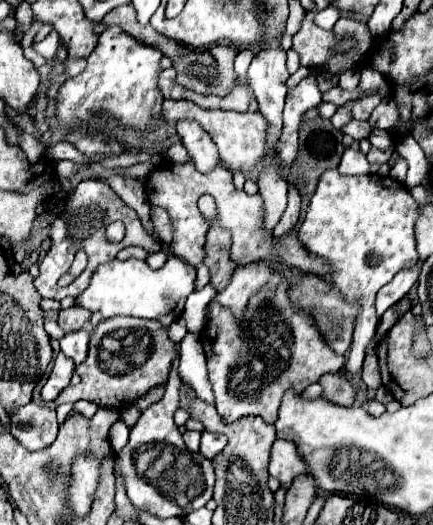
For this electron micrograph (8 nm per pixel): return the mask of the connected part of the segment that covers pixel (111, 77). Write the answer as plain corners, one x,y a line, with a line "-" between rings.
118,26
106,28
98,38
86,68
60,88
58,120
66,126
78,126
88,122
90,116
100,110
110,112
122,124
140,130
144,130
148,124
158,124
152,114
162,110
162,94
156,90
158,74
162,70
160,60
162,52
158,48
130,38
130,34
122,32

